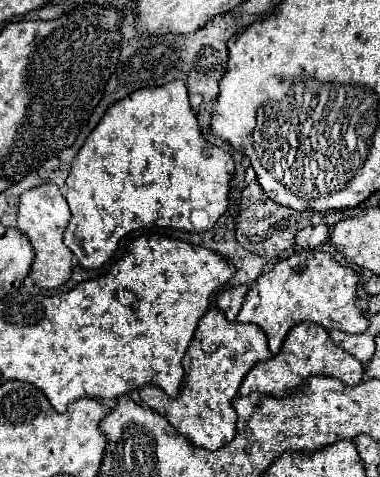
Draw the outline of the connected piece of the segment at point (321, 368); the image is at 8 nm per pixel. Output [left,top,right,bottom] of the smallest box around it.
[239,322,363,398]

